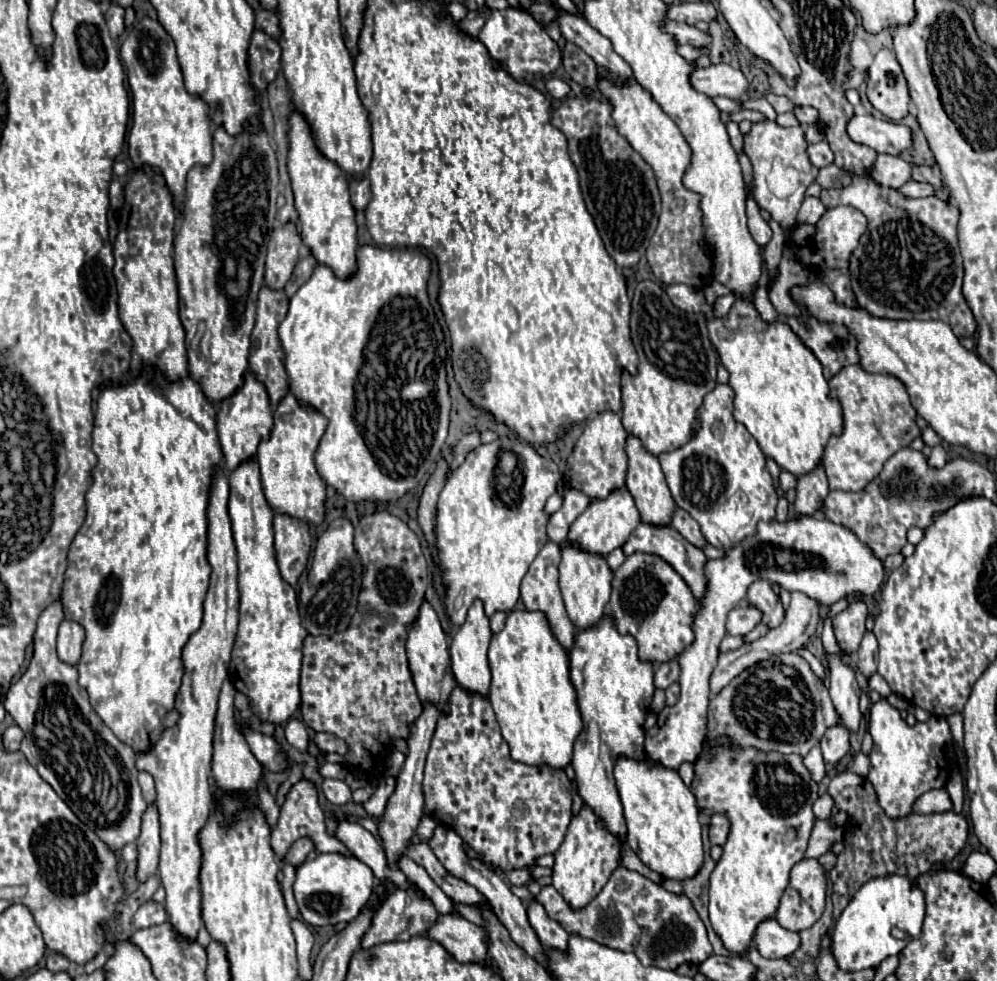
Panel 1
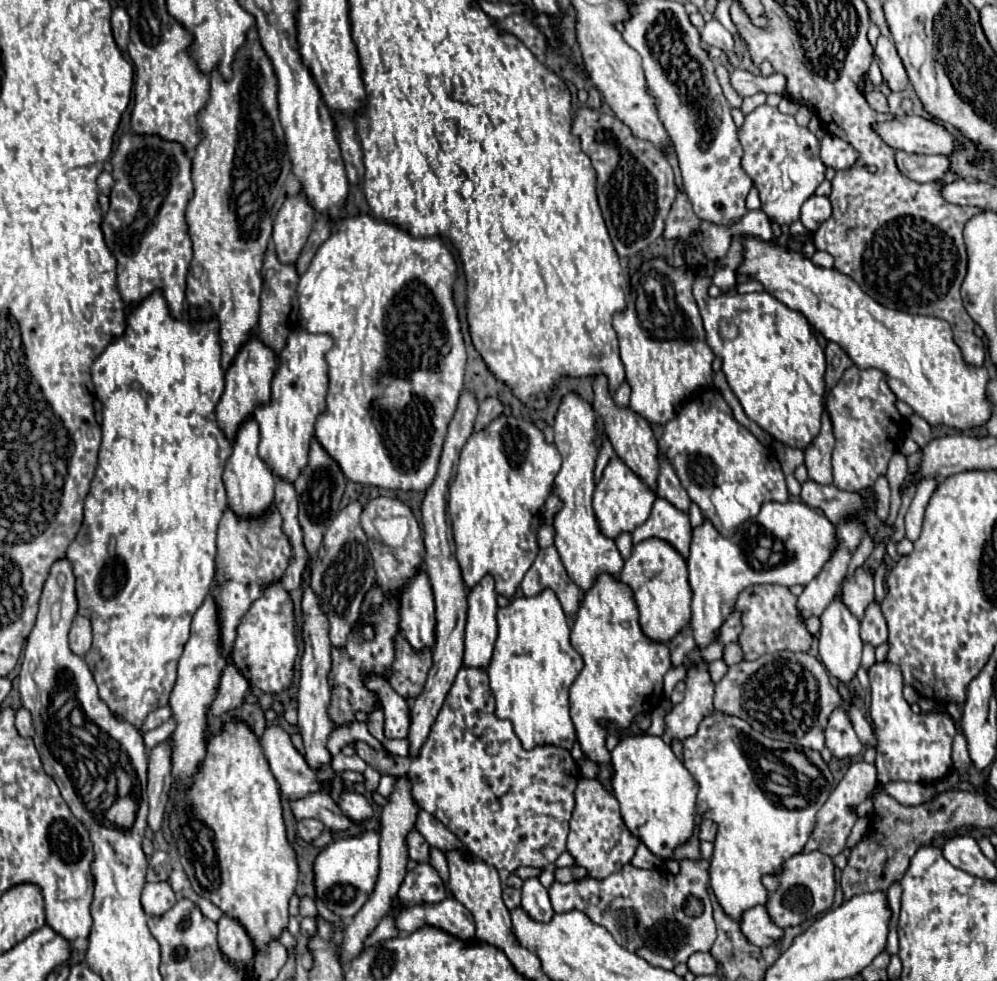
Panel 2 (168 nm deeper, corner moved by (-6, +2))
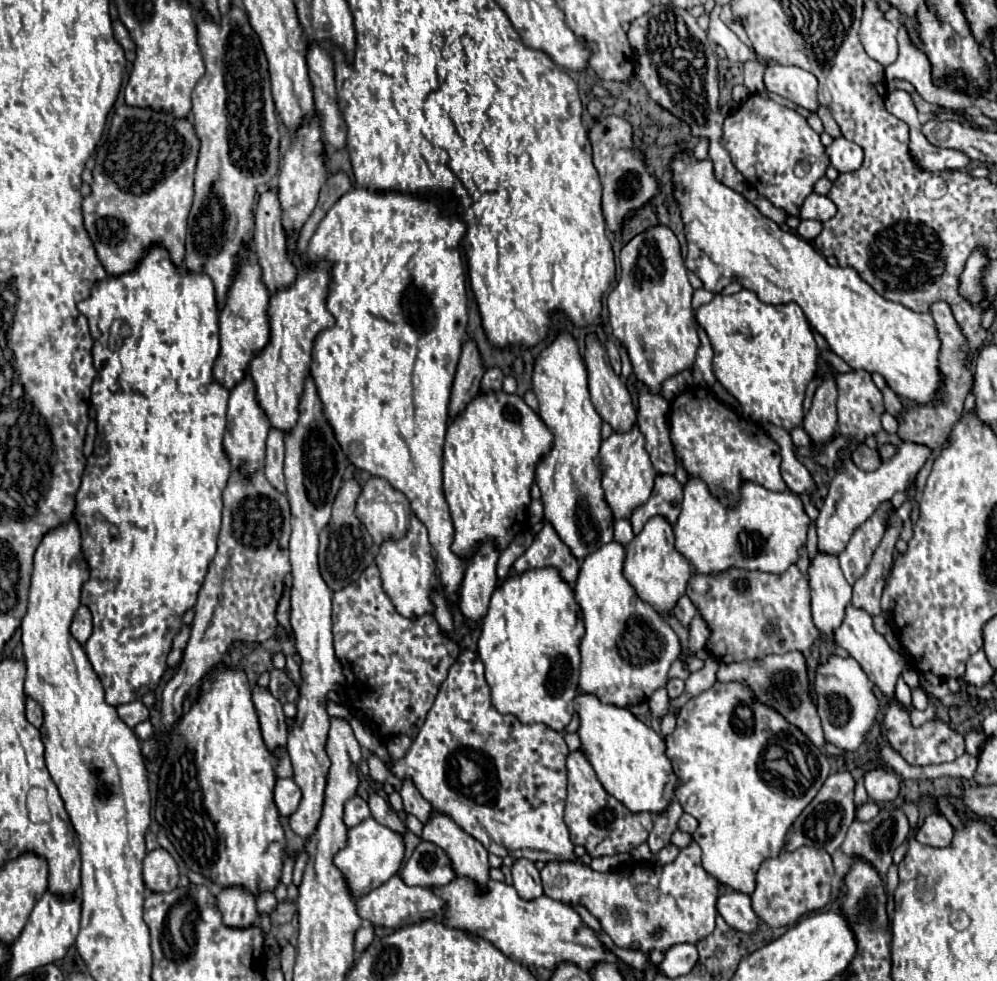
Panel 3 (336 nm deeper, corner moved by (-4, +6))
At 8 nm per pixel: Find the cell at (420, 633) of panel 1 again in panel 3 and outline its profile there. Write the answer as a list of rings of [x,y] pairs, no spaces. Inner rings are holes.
[[[413,515],[409,533],[403,539],[389,539],[379,547],[379,553],[375,557],[377,567],[383,577],[383,589],[387,597],[391,597],[391,603],[395,605],[397,613],[407,619],[417,619],[425,613],[431,613],[433,603],[429,599],[429,593],[437,585],[437,573],[435,573],[435,559],[431,551],[431,543],[427,539],[425,525]]]

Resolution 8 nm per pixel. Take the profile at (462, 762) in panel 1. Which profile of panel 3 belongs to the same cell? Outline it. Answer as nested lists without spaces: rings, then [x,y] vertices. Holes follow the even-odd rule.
[[[465,649],[465,653],[461,653],[449,667],[449,675],[439,687],[439,695],[413,745],[405,757],[391,759],[389,771],[399,781],[411,779],[435,811],[451,817],[493,855],[509,855],[515,859],[525,857],[533,863],[577,861],[569,829],[563,823],[563,807],[567,799],[567,755],[569,749],[563,741],[563,733],[555,733],[541,723],[523,725],[517,717],[497,713],[491,705],[483,663],[477,653]]]

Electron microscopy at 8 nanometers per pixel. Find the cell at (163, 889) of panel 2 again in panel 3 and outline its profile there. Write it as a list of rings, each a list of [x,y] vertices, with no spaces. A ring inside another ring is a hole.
[[[165,849],[149,851],[143,859],[143,881],[153,893],[169,893],[179,883],[179,871],[175,859]]]

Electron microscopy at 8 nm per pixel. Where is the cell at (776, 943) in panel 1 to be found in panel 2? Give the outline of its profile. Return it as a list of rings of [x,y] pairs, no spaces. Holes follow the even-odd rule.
[[[755,905],[753,909],[747,909],[745,913],[741,913],[739,927],[741,927],[743,935],[753,945],[759,945],[759,947],[767,947],[783,937],[783,929],[779,929],[771,921],[771,917],[767,915],[763,905]]]

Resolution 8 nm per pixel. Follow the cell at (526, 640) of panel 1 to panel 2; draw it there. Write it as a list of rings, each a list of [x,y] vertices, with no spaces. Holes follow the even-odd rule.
[[[543,589],[535,597],[515,597],[513,601],[509,601],[507,607],[501,607],[497,611],[497,627],[499,627],[499,633],[497,633],[497,641],[495,641],[495,647],[493,647],[493,657],[487,665],[487,675],[491,679],[491,691],[495,695],[495,715],[499,719],[507,719],[507,721],[513,723],[513,731],[519,737],[519,741],[525,749],[533,749],[535,745],[545,745],[545,743],[557,745],[557,747],[563,747],[563,749],[571,749],[573,743],[575,743],[575,727],[573,727],[573,721],[571,721],[571,715],[569,715],[569,685],[577,679],[577,673],[583,669],[583,661],[581,661],[581,655],[569,643],[569,633],[571,633],[569,619],[565,615],[557,595],[551,589]]]

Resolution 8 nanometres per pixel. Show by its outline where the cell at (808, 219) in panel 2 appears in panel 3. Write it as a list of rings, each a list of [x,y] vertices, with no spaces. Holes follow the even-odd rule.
[[[811,193],[803,207],[801,207],[801,219],[817,219],[817,221],[827,221],[835,215],[835,203],[827,195]]]

